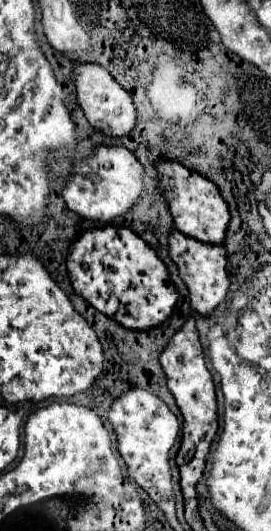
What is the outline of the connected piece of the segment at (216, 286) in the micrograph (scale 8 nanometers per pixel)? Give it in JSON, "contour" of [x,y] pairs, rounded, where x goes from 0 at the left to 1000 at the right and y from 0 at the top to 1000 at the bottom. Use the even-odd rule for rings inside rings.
{"contour":[[[646,433],[646,437],[631,437],[631,452],[624,452],[624,482],[653,497],[661,520],[697,546],[712,584],[727,584],[742,595],[771,595],[779,584],[838,557],[838,546],[845,546],[845,520],[830,508],[830,497],[838,497],[830,467],[793,463],[793,460],[749,460],[749,456]]]}

